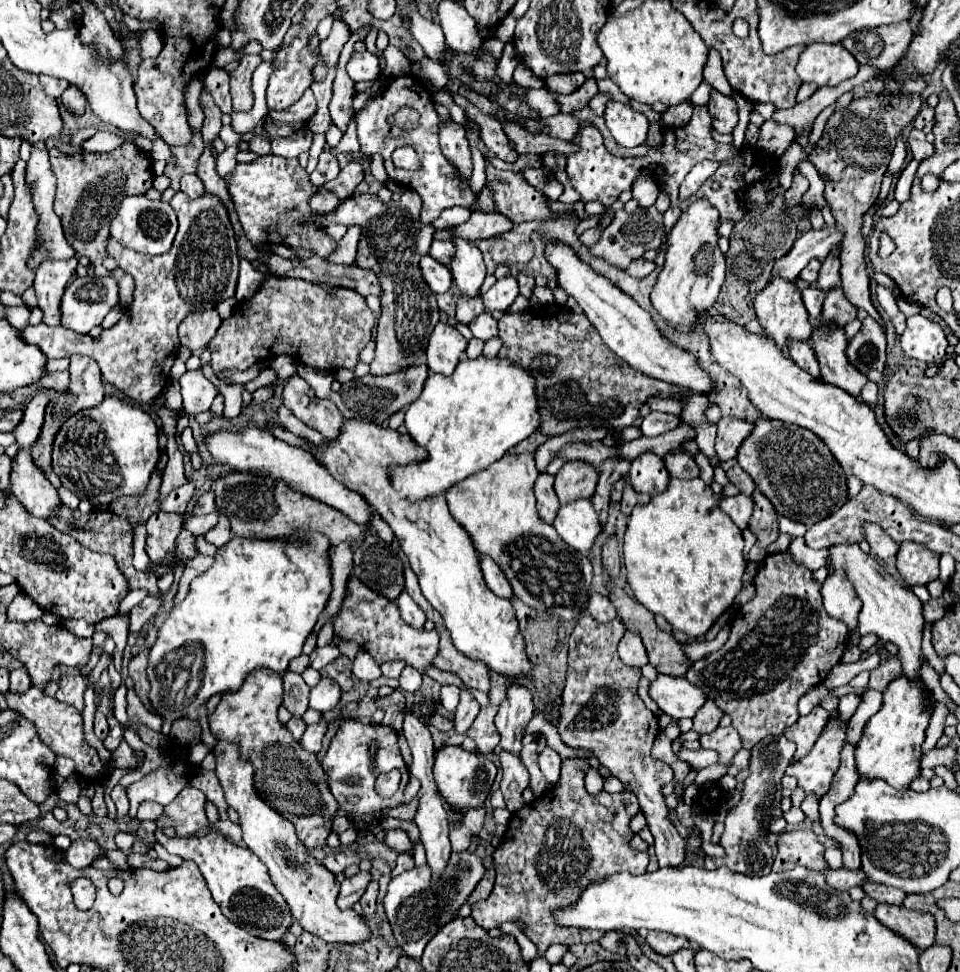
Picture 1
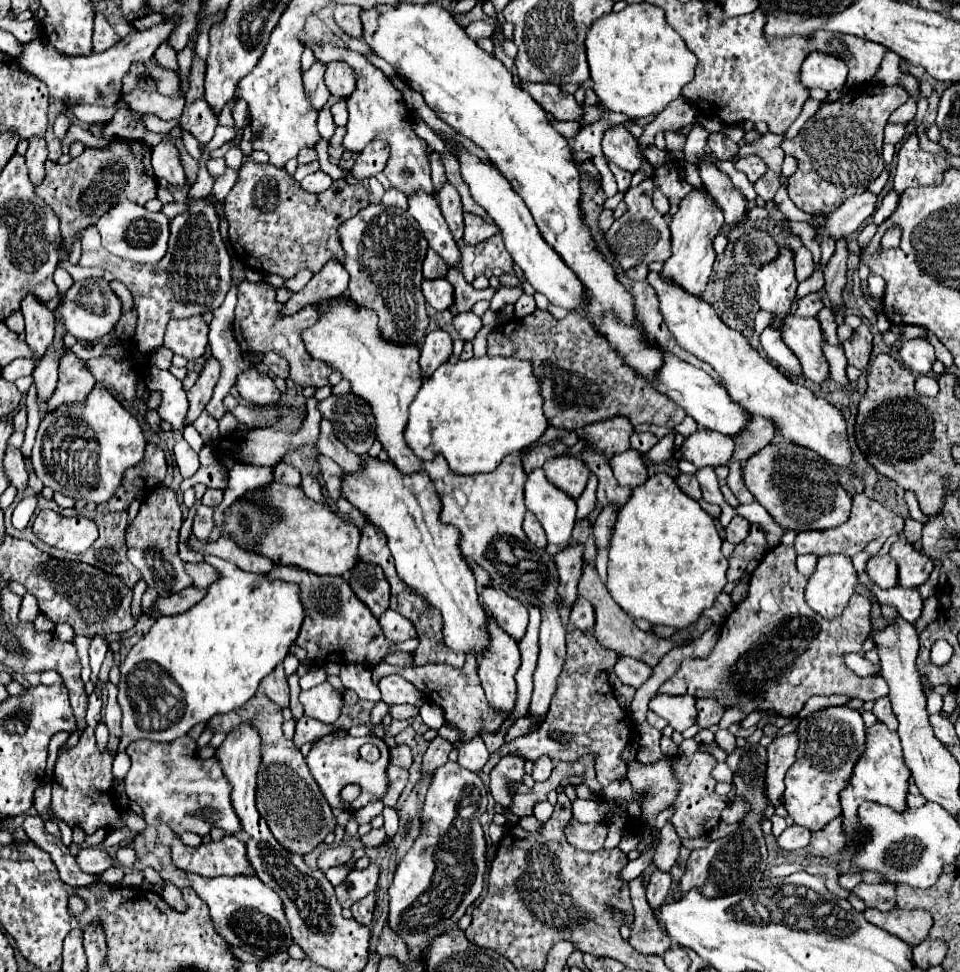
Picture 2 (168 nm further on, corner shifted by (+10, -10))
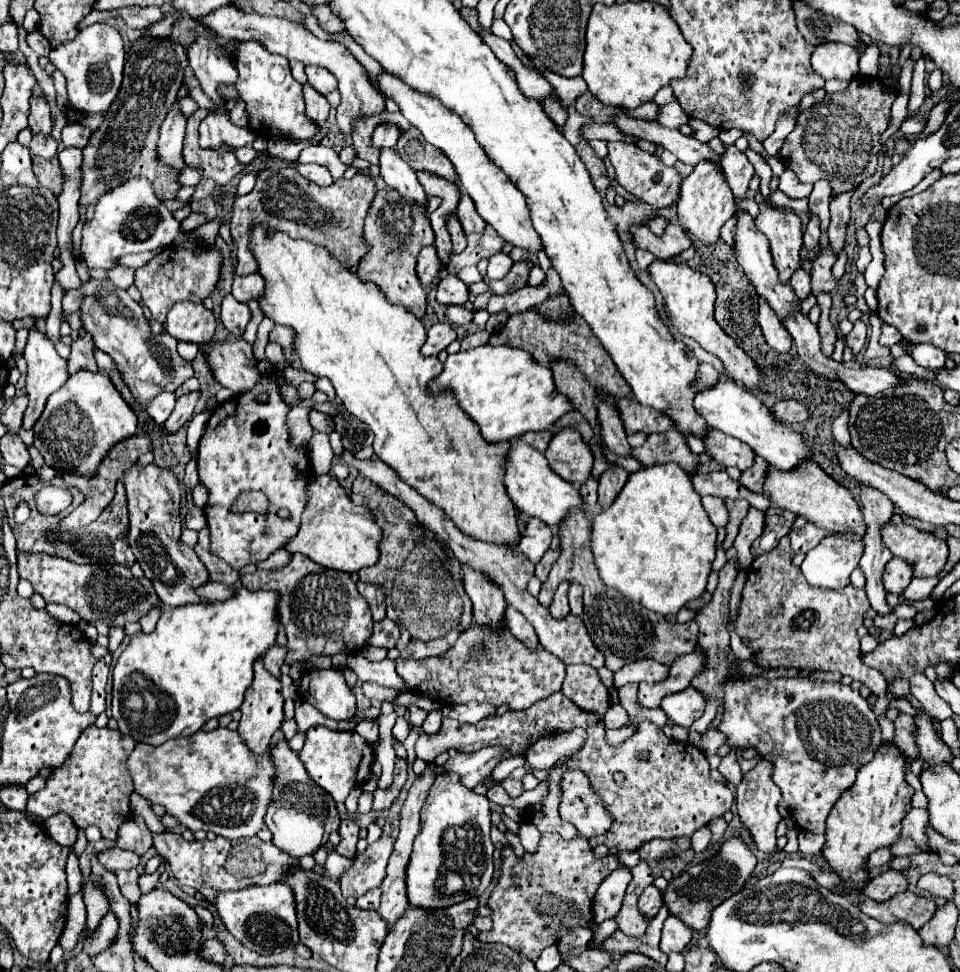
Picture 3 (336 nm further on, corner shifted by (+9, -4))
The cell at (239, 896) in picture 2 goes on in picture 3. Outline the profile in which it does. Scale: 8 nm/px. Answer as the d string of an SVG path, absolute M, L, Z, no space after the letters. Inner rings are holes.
M286 884L270 886L250 886L242 890L228 890L216 894L214 902L218 914L224 920L226 930L242 942L246 948L258 954L278 954L286 948L296 948L298 928L296 928L296 902L294 894Z

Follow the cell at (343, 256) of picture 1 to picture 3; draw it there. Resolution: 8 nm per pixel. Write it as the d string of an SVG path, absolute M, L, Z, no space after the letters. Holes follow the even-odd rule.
M256 272L250 276L234 276L232 294L238 302L248 302L252 298L262 296L266 290L266 280Z

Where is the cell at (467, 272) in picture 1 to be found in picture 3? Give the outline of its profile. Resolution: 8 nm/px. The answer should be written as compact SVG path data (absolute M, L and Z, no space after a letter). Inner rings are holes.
M394 148L380 150L380 174L390 188L398 190L406 198L412 198L424 210L428 208L428 196L422 190L422 184L418 182L416 172L398 156Z

